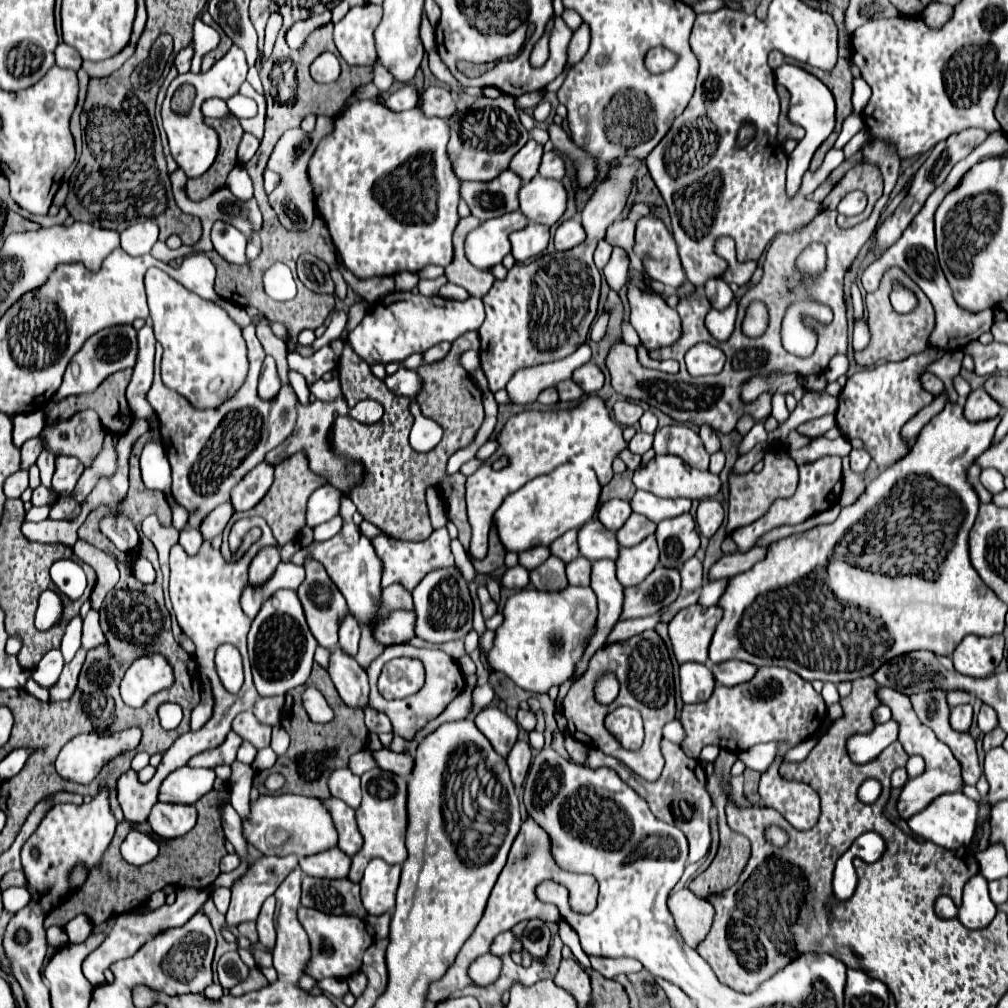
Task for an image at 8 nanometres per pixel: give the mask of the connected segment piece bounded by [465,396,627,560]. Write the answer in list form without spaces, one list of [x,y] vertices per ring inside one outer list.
[[[587,396],[579,408],[575,410],[559,410],[559,412],[521,412],[517,416],[511,416],[505,424],[503,432],[499,434],[499,450],[487,460],[495,462],[501,456],[509,458],[509,464],[501,470],[493,470],[489,464],[481,466],[473,476],[467,478],[467,516],[471,524],[471,554],[479,560],[487,556],[489,544],[487,544],[487,532],[493,520],[495,510],[503,504],[503,498],[525,486],[529,480],[541,474],[549,474],[557,466],[565,462],[585,462],[591,466],[599,478],[599,482],[605,486],[611,476],[611,462],[617,456],[619,450],[623,450],[627,444],[621,436],[621,426],[609,416],[609,410],[605,408],[603,400],[597,396]]]

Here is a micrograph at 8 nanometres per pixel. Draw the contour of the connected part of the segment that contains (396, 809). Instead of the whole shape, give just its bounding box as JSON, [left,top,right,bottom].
[349,768,407,882]

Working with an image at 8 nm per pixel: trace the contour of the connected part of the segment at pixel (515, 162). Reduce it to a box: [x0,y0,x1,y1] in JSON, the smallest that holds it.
[511,140,543,182]

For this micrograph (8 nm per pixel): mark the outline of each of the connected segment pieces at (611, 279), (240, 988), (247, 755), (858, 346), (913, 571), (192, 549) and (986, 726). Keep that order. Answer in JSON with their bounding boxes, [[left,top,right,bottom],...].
[[603,246,629,292],[231,968,269,996],[237,742,257,764],[853,316,869,350],[709,400,1007,684],[179,528,201,554],[977,706,997,732]]

